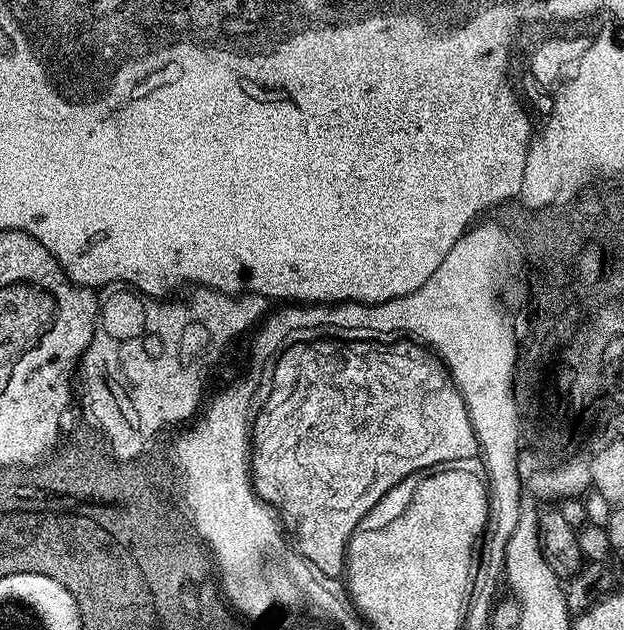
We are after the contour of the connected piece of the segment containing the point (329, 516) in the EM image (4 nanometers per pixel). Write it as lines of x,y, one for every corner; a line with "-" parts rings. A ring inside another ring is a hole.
291,344
283,349
275,357
274,363
270,368
270,376
272,372
272,389
268,392
268,397
264,400
264,405
255,413
254,419
250,424
250,479
252,488
257,495
268,505
269,508
278,513
279,519
282,521
283,527
294,537
295,543
298,545
298,552
308,560
316,572
321,577
331,578
345,571
346,557
348,554
348,540
354,534
354,530
358,526
358,522
362,522
362,518
370,511
375,504
383,506
393,495
400,492
403,487
410,482
411,478
416,476
427,476
439,474
442,472
459,472
462,469
468,471
473,476
485,477
484,457
480,454
480,443
476,441
476,431
468,424
468,420
464,420
464,408
460,408
460,396
456,396
456,392
452,392
452,384
448,384
448,376
444,376
444,372
440,372
440,364
436,364
436,360
432,360
432,356
424,356
424,352
420,352
420,348
404,348
404,344
400,344
400,348
376,348
376,344

